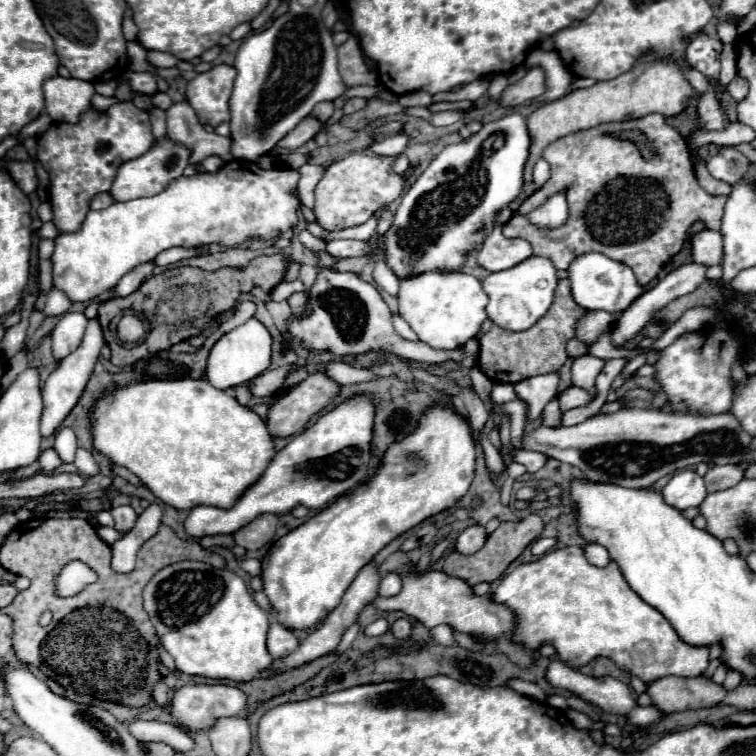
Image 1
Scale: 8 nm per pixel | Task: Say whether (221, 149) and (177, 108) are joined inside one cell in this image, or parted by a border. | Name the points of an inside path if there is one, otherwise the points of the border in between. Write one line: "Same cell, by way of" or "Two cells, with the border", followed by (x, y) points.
Same cell, by way of (208, 137), (191, 122)

